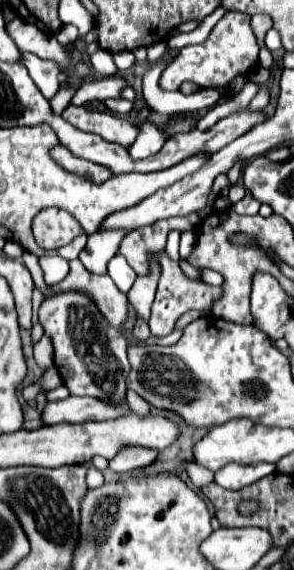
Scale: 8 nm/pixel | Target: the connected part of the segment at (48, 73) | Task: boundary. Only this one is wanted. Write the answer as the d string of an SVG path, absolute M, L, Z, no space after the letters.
M22 52L22 56L24 56L24 66L28 68L30 78L36 82L38 90L44 94L46 100L52 100L60 88L56 78L60 70L56 68L56 64L52 64L50 60L42 60L30 52Z

